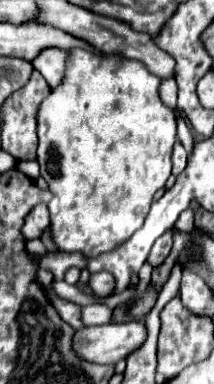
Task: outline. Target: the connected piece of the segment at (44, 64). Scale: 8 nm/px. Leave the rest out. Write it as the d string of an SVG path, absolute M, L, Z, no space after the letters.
M44 49L44 53L40 53L40 57L32 61L32 65L44 75L48 85L56 89L66 73L66 53L60 49Z

